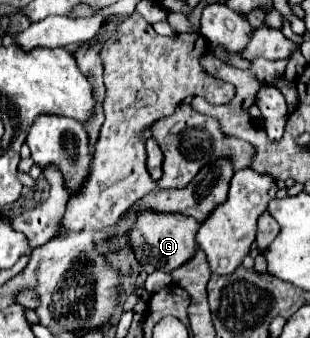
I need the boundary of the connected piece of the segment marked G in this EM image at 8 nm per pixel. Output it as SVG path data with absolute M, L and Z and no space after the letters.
M144 211L142 215L136 217L134 231L130 233L134 255L146 273L154 273L158 269L170 273L174 269L182 267L182 263L188 263L190 255L194 255L194 251L198 249L198 243L196 243L198 227L200 227L200 223L186 215Z

